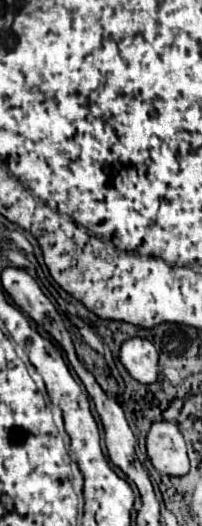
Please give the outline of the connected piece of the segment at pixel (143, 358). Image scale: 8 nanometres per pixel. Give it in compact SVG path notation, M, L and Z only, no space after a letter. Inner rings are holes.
M133 337L133 339L123 341L121 351L119 351L119 361L129 371L129 375L137 379L139 383L149 385L157 379L157 371L159 371L157 349L147 339Z

